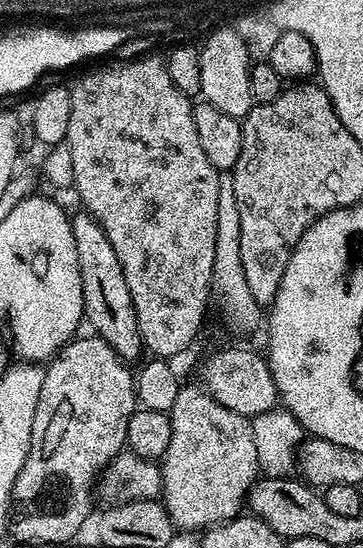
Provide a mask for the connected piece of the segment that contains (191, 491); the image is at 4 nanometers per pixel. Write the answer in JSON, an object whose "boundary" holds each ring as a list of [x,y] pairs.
{"boundary":[[[201,386],[179,388],[169,421],[171,442],[160,461],[161,491],[174,525],[208,530],[237,519],[246,507],[249,489],[259,479],[252,423],[227,410]]]}

